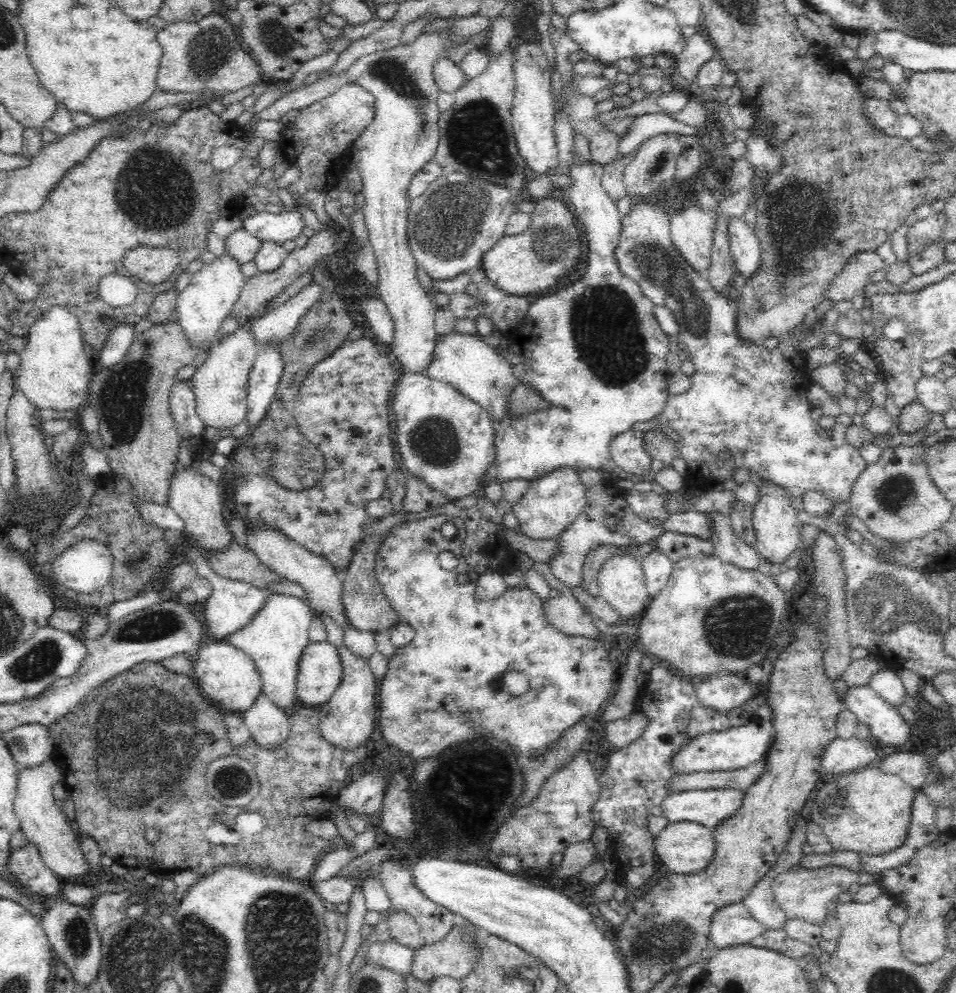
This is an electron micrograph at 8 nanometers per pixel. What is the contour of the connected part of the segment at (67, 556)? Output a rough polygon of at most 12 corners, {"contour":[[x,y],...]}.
{"contour":[[79,540],[54,560],[54,581],[76,594],[107,592],[113,556]]}

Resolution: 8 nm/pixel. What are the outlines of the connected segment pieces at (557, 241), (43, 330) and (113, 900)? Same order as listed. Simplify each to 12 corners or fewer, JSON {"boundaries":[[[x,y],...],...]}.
{"boundaries":[[[564,196],[536,200],[529,228],[482,256],[516,296],[576,270],[580,232]],[[56,304],[24,337],[13,387],[38,409],[88,403],[93,354]],[[129,890],[98,895],[90,911],[100,936],[126,917]]]}

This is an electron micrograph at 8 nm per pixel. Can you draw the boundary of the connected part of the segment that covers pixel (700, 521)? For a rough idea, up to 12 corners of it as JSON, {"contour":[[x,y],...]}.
{"contour":[[676,511],[666,531],[708,540],[710,519],[703,512]]}

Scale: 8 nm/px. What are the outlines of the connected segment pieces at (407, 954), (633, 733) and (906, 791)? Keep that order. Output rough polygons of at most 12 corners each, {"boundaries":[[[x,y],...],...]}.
{"boundaries":[[[391,937],[371,944],[365,958],[405,976],[414,948]],[[632,713],[604,723],[606,742],[624,748],[646,726],[646,715]],[[877,763],[822,774],[810,821],[834,850],[903,846],[915,788]]]}

